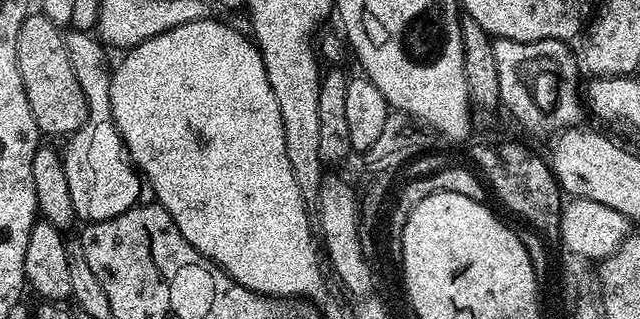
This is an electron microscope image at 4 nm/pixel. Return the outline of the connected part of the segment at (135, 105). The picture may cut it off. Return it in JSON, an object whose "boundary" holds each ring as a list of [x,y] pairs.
{"boundary":[[[211,17],[211,18],[209,18],[209,19],[201,19],[201,20],[195,20],[195,21],[194,21],[194,22],[193,22],[193,23],[187,23],[187,24],[181,24],[181,25],[179,25],[179,26],[178,26],[178,27],[175,27],[175,28],[171,28],[171,30],[170,30],[170,31],[165,31],[165,32],[163,32],[163,33],[162,33],[162,34],[161,34],[161,35],[157,35],[157,36],[151,36],[151,38],[150,38],[150,39],[147,39],[147,40],[143,40],[143,42],[142,42],[142,43],[140,43],[140,44],[139,44],[139,45],[138,45],[138,46],[133,46],[133,47],[131,47],[131,48],[129,48],[129,49],[126,49],[126,50],[125,50],[125,51],[124,51],[124,54],[123,54],[123,56],[125,56],[125,59],[123,59],[123,60],[122,60],[122,62],[121,62],[121,63],[119,63],[119,64],[118,64],[118,62],[117,62],[117,63],[116,63],[116,65],[114,65],[114,66],[113,66],[113,67],[112,67],[112,74],[111,74],[111,76],[110,76],[110,100],[111,100],[111,112],[112,112],[112,113],[113,113],[113,116],[114,116],[114,123],[115,123],[115,125],[116,125],[116,126],[117,126],[117,128],[118,128],[118,131],[119,131],[119,133],[120,133],[120,134],[121,134],[121,136],[122,136],[122,140],[123,140],[123,144],[124,144],[124,145],[125,145],[125,146],[126,146],[126,152],[127,152],[127,154],[128,154],[128,155],[129,155],[129,157],[130,157],[130,159],[131,159],[131,161],[132,161],[132,164],[133,164],[133,166],[135,166],[135,167],[136,167],[136,169],[137,169],[137,170],[138,170],[138,171],[140,171],[140,173],[141,173],[141,174],[142,174],[142,175],[143,175],[143,178],[144,178],[144,181],[146,181],[146,182],[149,182],[149,183],[150,183],[150,184],[151,184],[151,188],[155,188],[155,196],[156,196],[156,197],[157,197],[157,200],[156,200],[156,205],[158,205],[158,206],[161,206],[161,207],[162,207],[162,208],[163,208],[163,209],[164,209],[164,210],[165,210],[165,211],[167,211],[167,213],[168,213],[168,214],[169,214],[169,215],[170,215],[170,216],[171,216],[171,220],[175,220],[175,228],[179,228],[179,232],[183,232],[183,236],[184,236],[184,237],[185,237],[185,239],[186,239],[186,240],[187,240],[187,244],[191,244],[191,245],[192,245],[192,246],[194,246],[194,248],[196,248],[196,249],[197,249],[197,250],[198,250],[198,252],[199,252],[199,253],[200,253],[200,254],[202,254],[202,255],[203,255],[203,256],[207,256],[207,257],[208,257],[208,258],[209,258],[209,259],[210,259],[210,260],[211,260],[211,261],[213,261],[213,262],[214,262],[214,264],[216,264],[216,265],[217,265],[217,266],[218,266],[218,267],[219,267],[219,268],[223,268],[223,269],[224,269],[224,270],[226,270],[226,272],[227,272],[227,273],[228,273],[228,274],[230,274],[230,276],[231,276],[231,277],[233,277],[233,279],[235,279],[235,280],[236,280],[236,281],[237,281],[237,282],[238,282],[238,284],[240,284],[240,285],[241,285],[241,286],[242,286],[242,287],[243,287],[243,288],[247,288],[247,289],[248,289],[248,290],[254,290],[254,292],[255,292],[255,293],[256,293],[256,294],[268,294],[268,295],[269,295],[269,297],[270,297],[270,298],[287,298],[287,299],[290,299],[290,300],[317,300],[317,299],[320,299],[320,298],[321,298],[321,297],[322,297],[322,295],[324,295],[324,294],[325,294],[325,293],[326,293],[326,291],[325,291],[325,292],[324,292],[324,290],[325,290],[325,278],[324,278],[324,276],[323,276],[323,275],[321,275],[321,266],[320,266],[320,264],[319,264],[319,263],[317,263],[317,254],[318,254],[318,258],[319,258],[319,246],[318,246],[318,243],[317,243],[317,242],[316,242],[316,241],[315,241],[315,230],[314,230],[314,227],[313,227],[313,230],[312,230],[312,228],[311,228],[311,227],[309,227],[309,216],[310,216],[310,220],[311,220],[311,214],[310,214],[310,211],[309,211],[309,214],[308,214],[308,212],[307,212],[307,211],[305,211],[305,209],[307,209],[307,203],[306,203],[306,200],[305,200],[305,197],[303,197],[303,195],[302,195],[302,194],[301,194],[301,189],[300,189],[300,188],[299,188],[299,184],[295,184],[295,172],[291,172],[291,160],[287,160],[287,140],[286,140],[286,139],[285,139],[285,137],[284,137],[284,136],[283,136],[283,116],[282,116],[282,115],[281,115],[281,113],[280,113],[280,112],[279,112],[279,100],[275,100],[275,92],[271,92],[271,80],[267,80],[267,68],[266,68],[266,67],[265,67],[265,65],[264,65],[264,64],[263,64],[263,56],[262,56],[262,55],[261,55],[261,51],[260,51],[260,50],[258,50],[258,48],[257,48],[257,44],[256,44],[256,41],[254,41],[254,39],[253,39],[253,38],[252,38],[252,37],[249,37],[249,36],[246,36],[246,38],[244,38],[244,36],[243,36],[243,35],[241,35],[241,34],[240,34],[240,32],[239,32],[239,31],[237,31],[237,30],[236,30],[236,28],[235,28],[235,27],[233,27],[233,26],[228,26],[228,25],[231,25],[231,24],[230,24],[230,23],[229,23],[229,22],[228,22],[228,21],[225,21],[225,20],[218,20],[218,19],[217,19],[217,18],[216,18],[216,17]]]}

